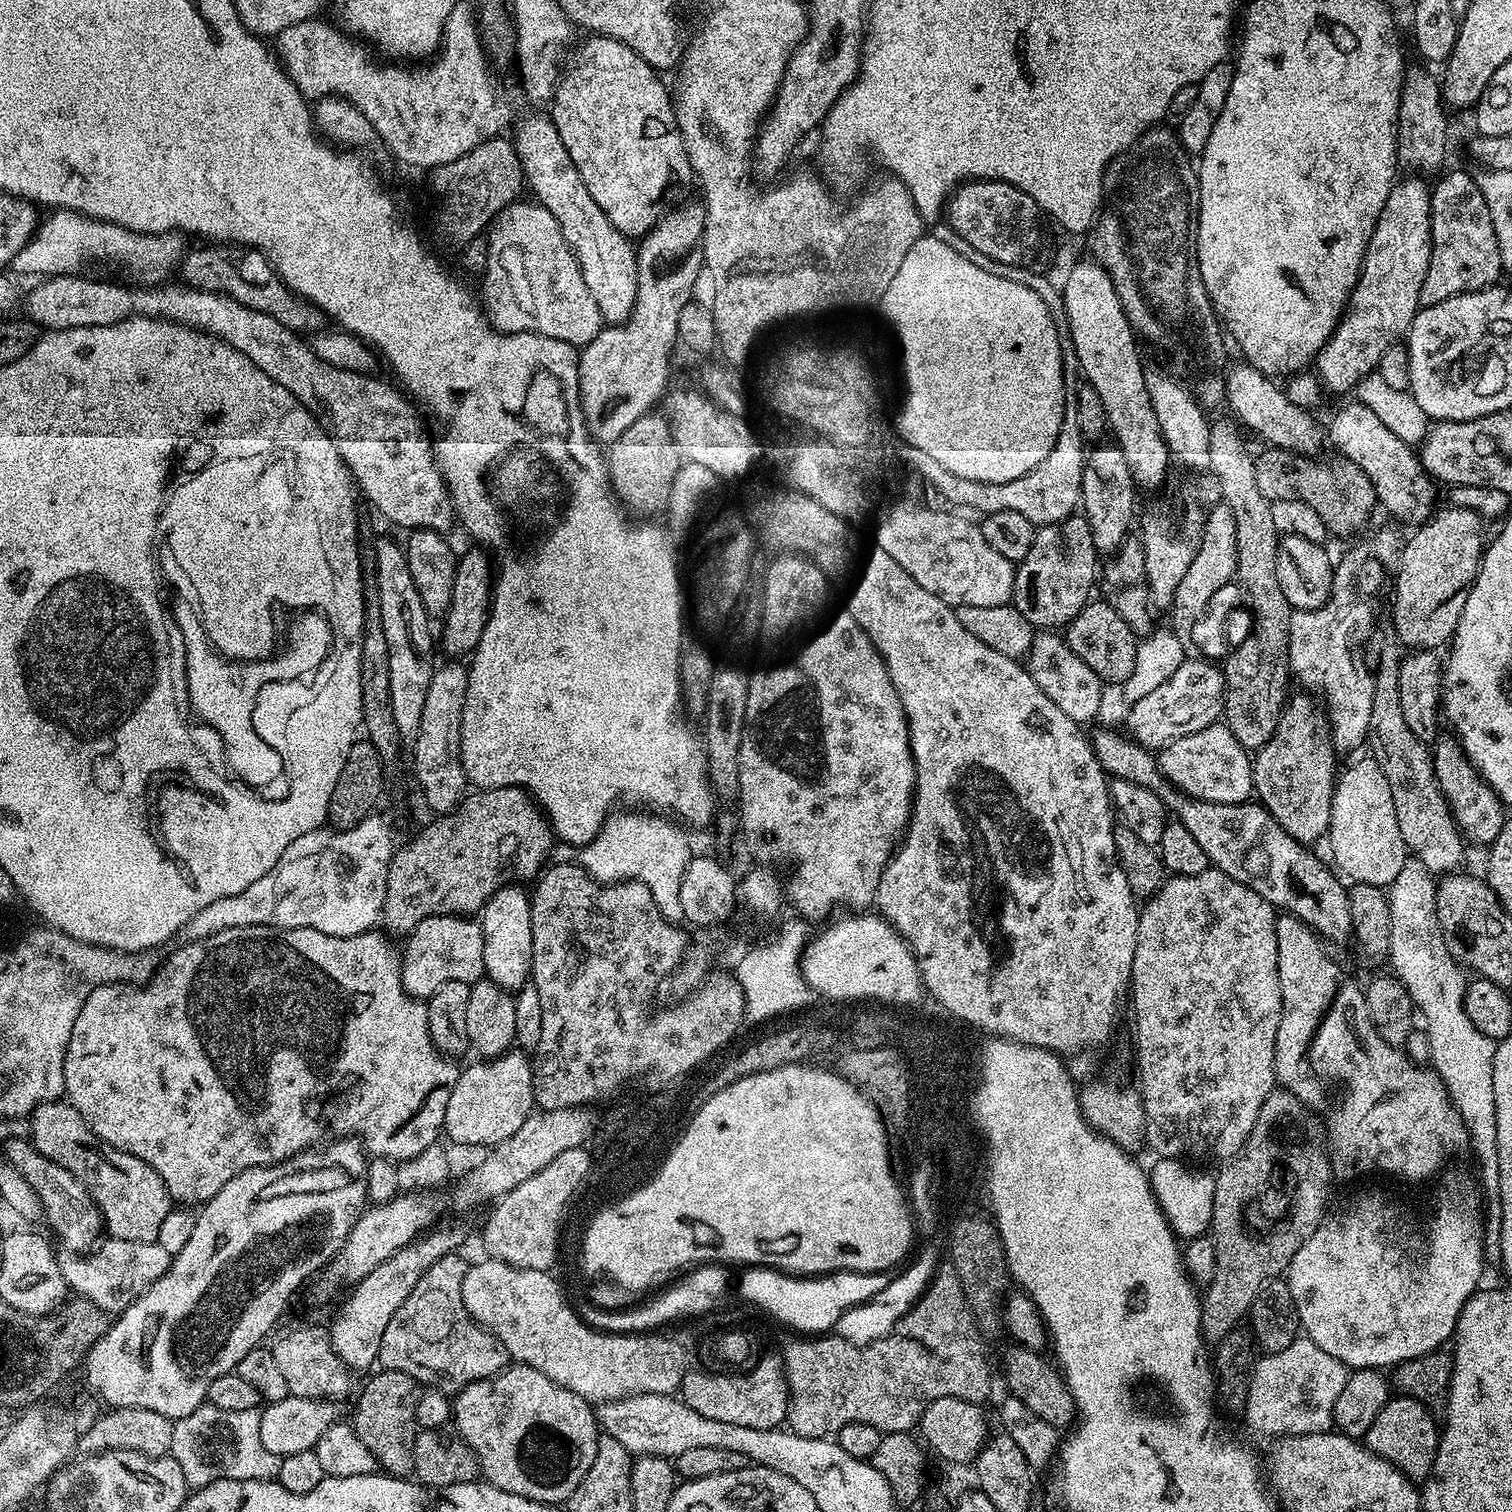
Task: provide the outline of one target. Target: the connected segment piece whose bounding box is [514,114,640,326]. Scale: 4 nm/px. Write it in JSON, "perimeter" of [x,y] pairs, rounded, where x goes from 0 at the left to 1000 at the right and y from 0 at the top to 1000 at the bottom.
{"perimeter":[[[364,76],[348,77],[341,85],[340,95],[349,124],[351,127],[352,124],[356,134],[366,142],[366,147],[369,147],[372,157],[374,157],[384,174],[385,184],[393,200],[396,200],[397,212],[402,216],[412,214],[419,205],[422,192],[423,179],[419,159],[413,156],[411,152],[401,144],[398,136],[390,131],[390,126],[388,126],[382,110],[380,110],[374,97],[372,97],[370,85]]]}

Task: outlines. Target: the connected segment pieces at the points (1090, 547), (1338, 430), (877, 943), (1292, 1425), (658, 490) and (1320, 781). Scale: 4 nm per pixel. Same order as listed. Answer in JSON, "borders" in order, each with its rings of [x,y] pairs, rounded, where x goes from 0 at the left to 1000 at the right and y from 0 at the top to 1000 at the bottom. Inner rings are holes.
{"borders":[[[[710,340],[706,341],[704,344],[700,344],[698,347],[690,347],[685,353],[684,361],[681,361],[681,366],[679,366],[679,369],[674,371],[669,399],[671,399],[672,403],[676,406],[676,409],[681,411],[683,416],[703,416],[708,413],[710,409],[723,396],[722,389],[724,392],[726,386],[725,370],[726,370],[726,366],[724,361],[722,349],[720,348],[720,344],[716,340]]],[[[899,266],[894,267],[882,276],[881,281],[878,281],[878,290],[884,293],[891,306],[898,308],[903,316],[906,316],[913,337],[916,336],[926,344],[932,344],[934,348],[938,347],[948,341],[947,333],[950,331],[950,321],[939,308],[939,302],[935,294],[929,294],[927,290],[919,287],[919,284],[917,284],[909,274],[909,271]]],[[[574,604],[556,605],[556,608],[551,608],[545,612],[548,614],[540,616],[531,630],[532,642],[540,653],[550,659],[590,659],[605,663],[610,651],[608,643],[603,640],[602,626],[584,606],[571,605]]],[[[858,885],[851,893],[834,896],[829,902],[821,937],[829,946],[841,951],[882,946],[882,927],[885,927],[892,909],[890,903],[877,896],[874,890],[864,885]]],[[[429,274],[422,276],[419,282],[411,286],[411,290],[401,294],[401,306],[405,325],[416,339],[423,343],[431,343],[433,339],[438,339],[441,337],[451,302],[438,274]]],[[[859,460],[851,461],[840,491],[830,495],[828,521],[830,528],[836,532],[853,554],[868,560],[870,556],[875,556],[879,552],[885,499],[881,493],[878,477],[874,466],[867,460]]]]}

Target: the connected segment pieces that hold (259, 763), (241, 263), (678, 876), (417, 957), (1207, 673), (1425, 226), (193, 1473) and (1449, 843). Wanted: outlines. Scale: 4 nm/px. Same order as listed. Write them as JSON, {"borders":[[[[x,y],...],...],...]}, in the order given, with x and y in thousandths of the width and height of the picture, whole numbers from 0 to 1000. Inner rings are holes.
{"borders":[[[[120,396],[117,396],[115,399],[115,405],[117,413],[120,415],[119,423],[124,423],[123,427],[123,440],[124,441],[124,466],[128,468],[142,483],[146,486],[146,489],[148,491],[148,497],[151,499],[151,505],[156,510],[155,515],[161,517],[167,522],[175,522],[177,519],[182,517],[185,513],[188,513],[188,500],[177,489],[174,489],[173,482],[169,481],[166,472],[168,470],[169,463],[171,458],[176,452],[181,452],[183,450],[198,448],[203,444],[207,444],[214,439],[214,436],[217,435],[218,428],[217,428],[217,415],[210,413],[208,409],[201,410],[195,415],[194,419],[189,420],[191,425],[190,429],[188,432],[181,433],[179,435],[173,437],[165,437],[163,438],[157,438],[153,435],[149,435],[146,433],[140,427],[137,418],[135,417],[135,411],[132,409],[130,403],[122,400]]],[[[135,163],[130,164],[122,169],[118,175],[121,187],[126,190],[133,190],[135,193],[147,193],[153,196],[160,202],[165,202],[168,205],[173,205],[173,208],[179,208],[187,216],[192,217],[194,220],[206,221],[214,218],[216,210],[208,201],[196,195],[192,190],[188,189],[180,174],[170,164],[163,163]]],[[[429,536],[410,536],[403,540],[397,551],[383,562],[384,573],[397,585],[409,585],[411,582],[425,583],[433,591],[433,595],[441,608],[452,609],[451,581],[459,565],[458,558],[452,551],[454,550],[449,544]]],[[[285,606],[276,610],[269,624],[270,625],[267,625],[265,636],[266,652],[276,661],[282,662],[283,659],[287,657],[287,655],[290,655],[290,652],[295,652],[295,649],[308,649],[312,652],[321,647],[320,614],[314,608],[308,606]]],[[[784,436],[783,439],[779,440],[779,443],[776,443],[776,446],[774,446],[774,448],[771,448],[771,451],[769,451],[769,454],[766,454],[763,458],[758,459],[758,462],[751,464],[747,468],[749,469],[746,471],[747,483],[745,482],[745,483],[757,495],[760,496],[769,495],[774,491],[784,487],[784,485],[792,485],[792,483],[800,481],[800,479],[805,478],[808,476],[810,470],[810,458],[809,444],[804,438],[800,438],[798,436],[790,436]]],[[[929,118],[921,122],[914,142],[911,142],[909,155],[906,155],[906,160],[903,163],[902,175],[899,177],[899,185],[894,192],[882,221],[869,239],[872,251],[878,259],[879,257],[881,259],[894,260],[903,249],[908,248],[913,243],[914,234],[917,234],[917,231],[919,231],[919,229],[931,220],[940,203],[939,192],[940,187],[943,187],[943,179],[946,176],[947,167],[947,125],[945,120],[942,120],[944,118]]],[[[137,927],[128,933],[128,935],[123,935],[123,938],[116,940],[114,942],[113,963],[120,970],[120,978],[123,978],[125,985],[136,984],[142,979],[182,979],[186,969],[186,963],[181,962],[173,956],[173,933],[144,933],[144,930]]],[[[911,415],[905,422],[903,431],[905,435],[910,434],[911,437],[911,439],[909,439],[909,468],[906,469],[904,497],[913,507],[919,519],[925,548],[931,563],[948,578],[960,578],[966,573],[970,558],[966,548],[963,547],[963,543],[960,542],[960,537],[958,535],[952,519],[950,517],[945,493],[939,489],[938,485],[935,485],[935,483],[930,480],[930,475],[927,475],[927,427],[923,415]]]]}

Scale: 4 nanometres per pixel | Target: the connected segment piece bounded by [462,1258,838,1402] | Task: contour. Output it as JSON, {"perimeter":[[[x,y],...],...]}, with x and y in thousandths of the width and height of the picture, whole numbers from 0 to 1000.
{"perimeter":[[[322,832],[320,835],[310,838],[308,845],[306,845],[306,861],[308,861],[308,866],[316,876],[323,881],[326,881],[333,888],[339,900],[350,902],[353,906],[361,909],[361,911],[364,911],[369,917],[390,927],[410,926],[412,923],[425,922],[444,923],[449,921],[454,903],[499,903],[504,901],[513,901],[516,899],[516,892],[519,889],[525,886],[542,888],[554,880],[554,876],[545,876],[545,878],[532,878],[532,876],[524,876],[524,873],[519,873],[519,870],[516,870],[516,868],[511,868],[508,862],[503,862],[503,860],[497,860],[497,858],[494,857],[491,851],[491,839],[485,837],[479,841],[479,849],[476,850],[476,853],[468,858],[466,862],[454,866],[453,868],[434,874],[434,876],[413,878],[409,882],[397,881],[391,876],[386,875],[384,868],[380,868],[376,863],[376,858],[371,847],[370,849],[365,845],[364,841],[345,840],[331,833]]]}

